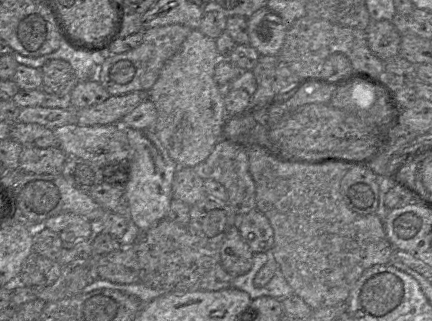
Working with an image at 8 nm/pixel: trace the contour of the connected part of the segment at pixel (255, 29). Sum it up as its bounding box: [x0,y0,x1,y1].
[247,7,288,56]

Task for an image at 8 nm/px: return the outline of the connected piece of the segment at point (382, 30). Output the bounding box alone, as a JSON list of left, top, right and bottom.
[366,20,401,61]

